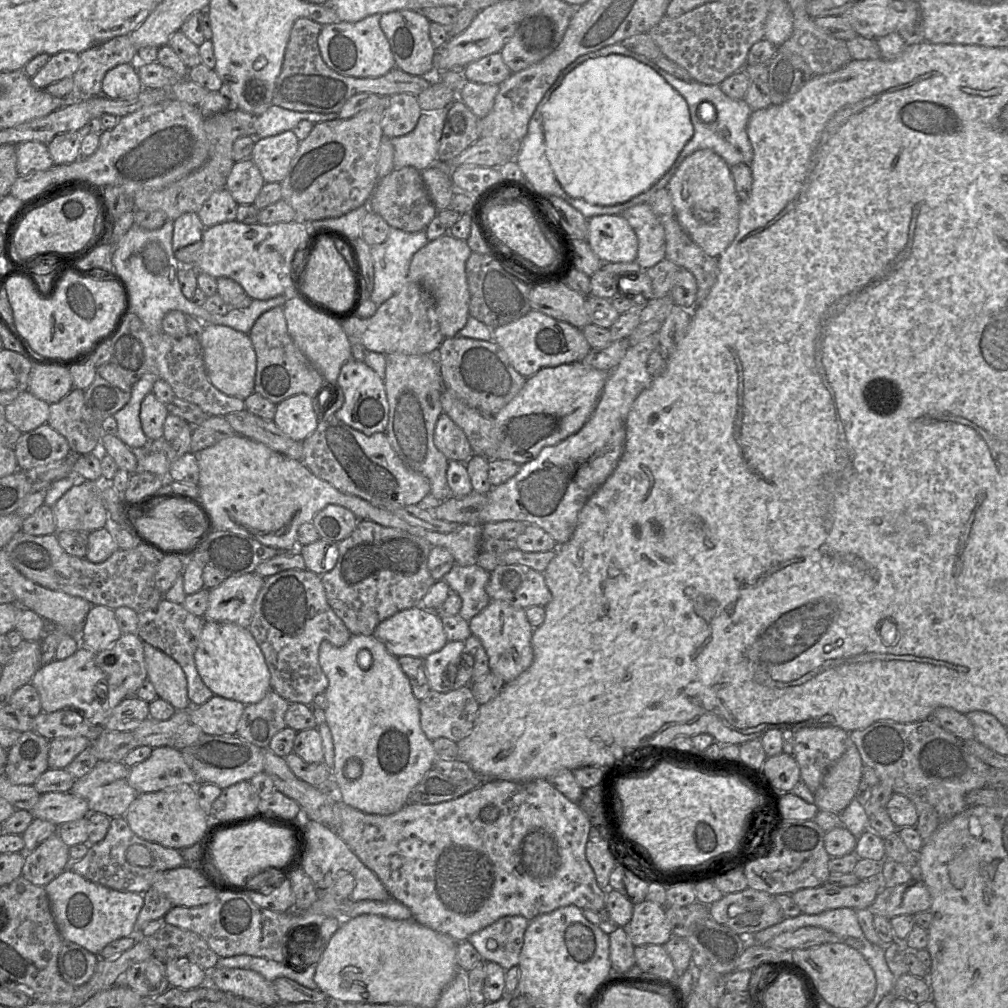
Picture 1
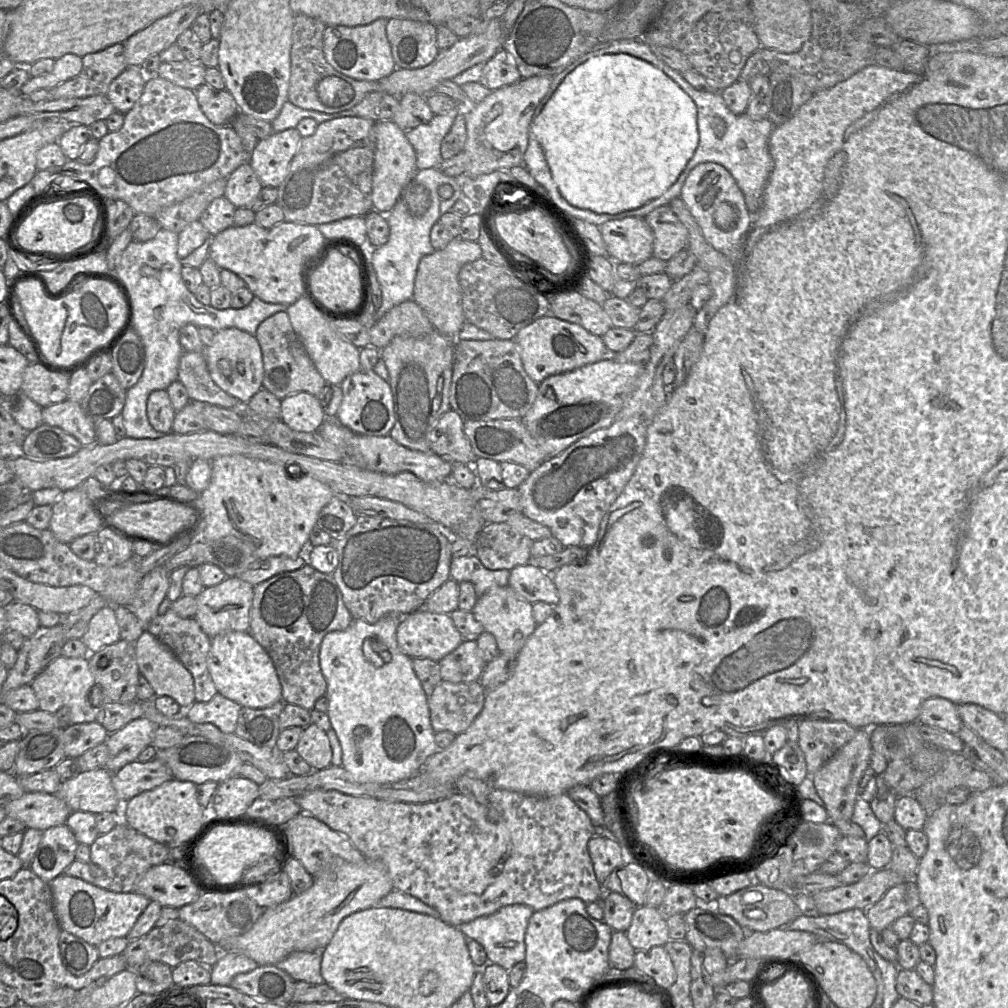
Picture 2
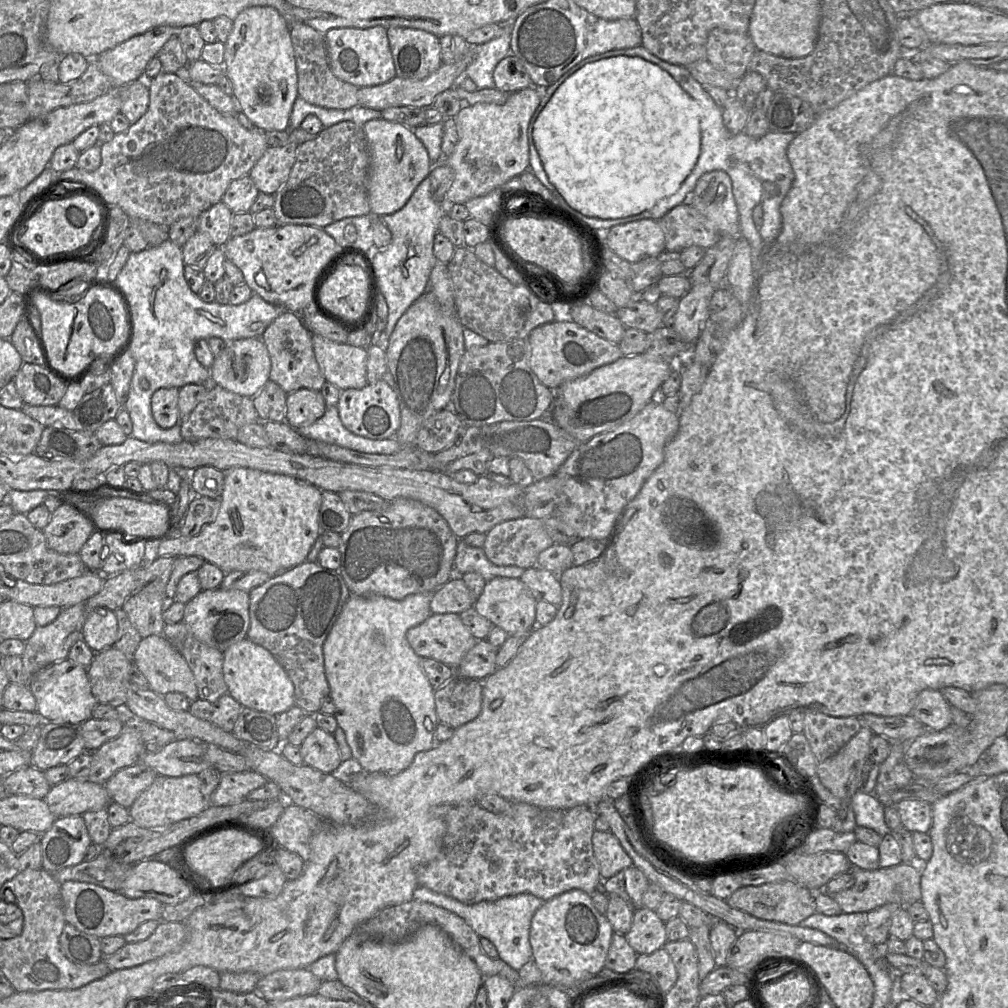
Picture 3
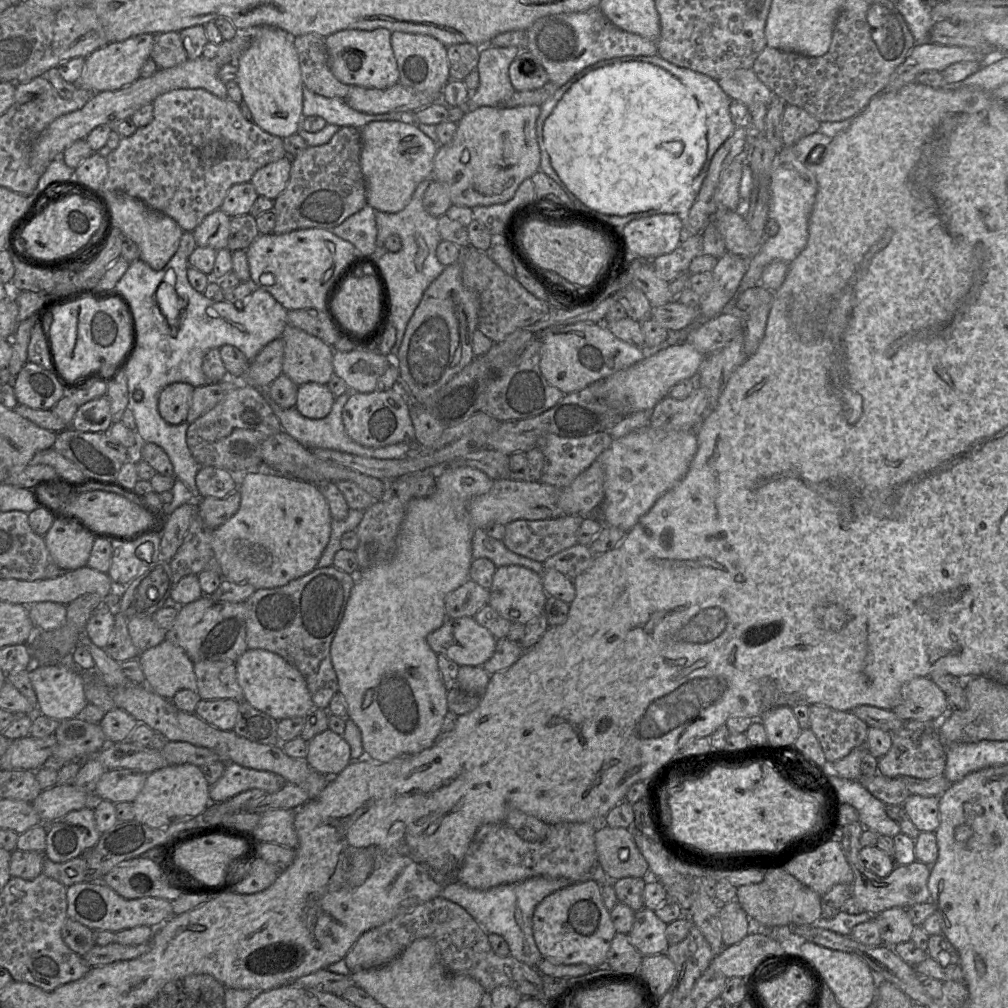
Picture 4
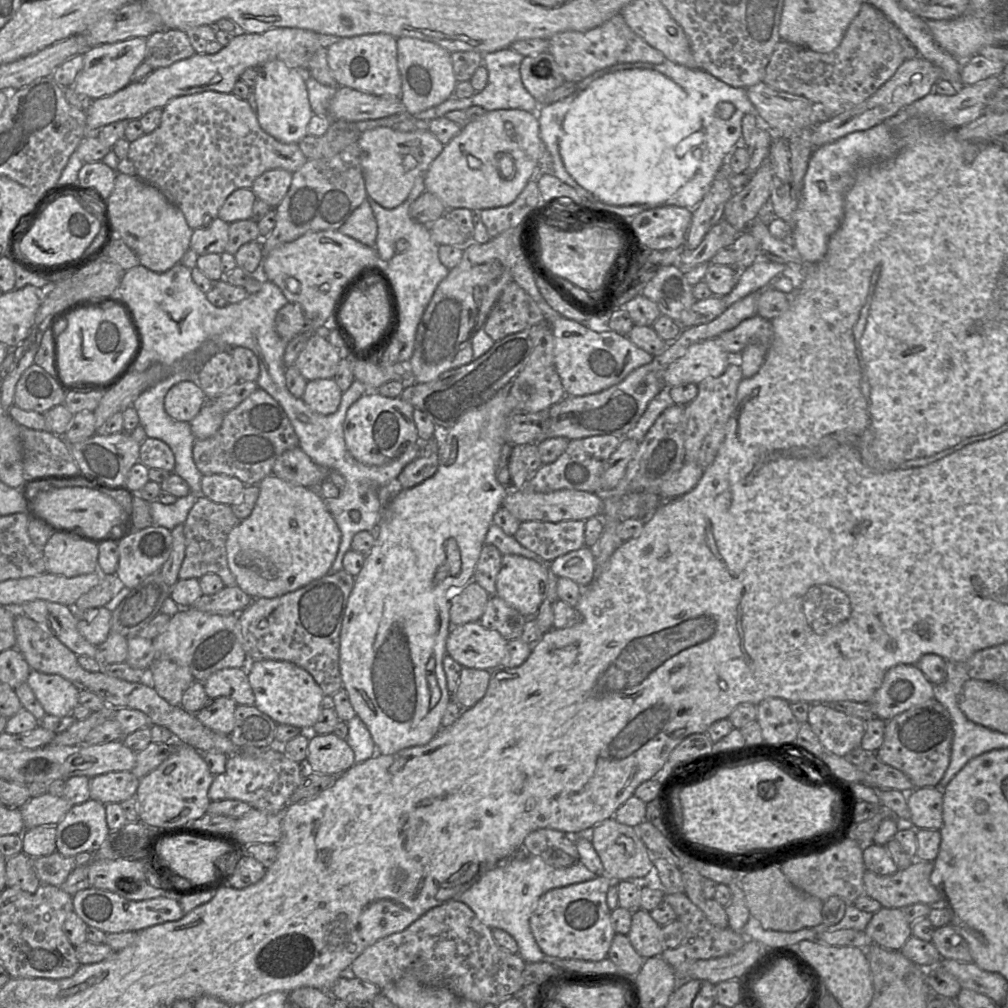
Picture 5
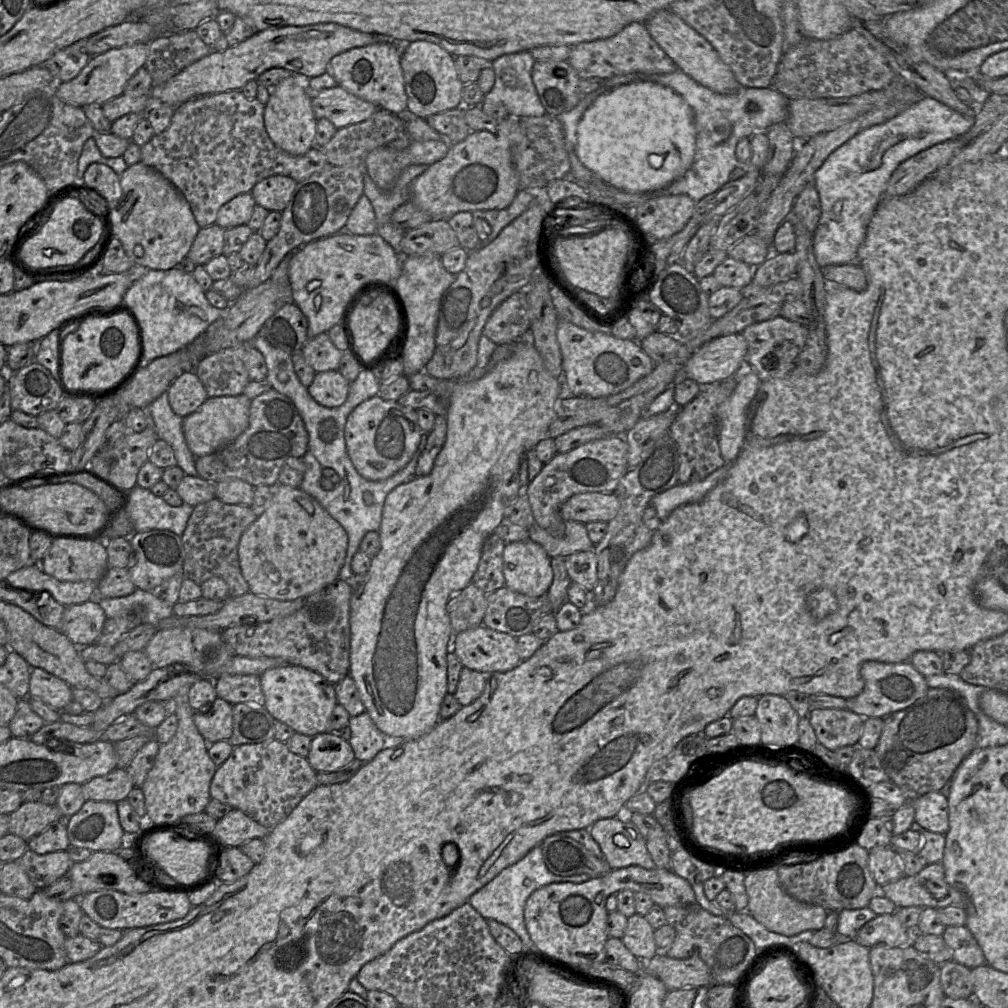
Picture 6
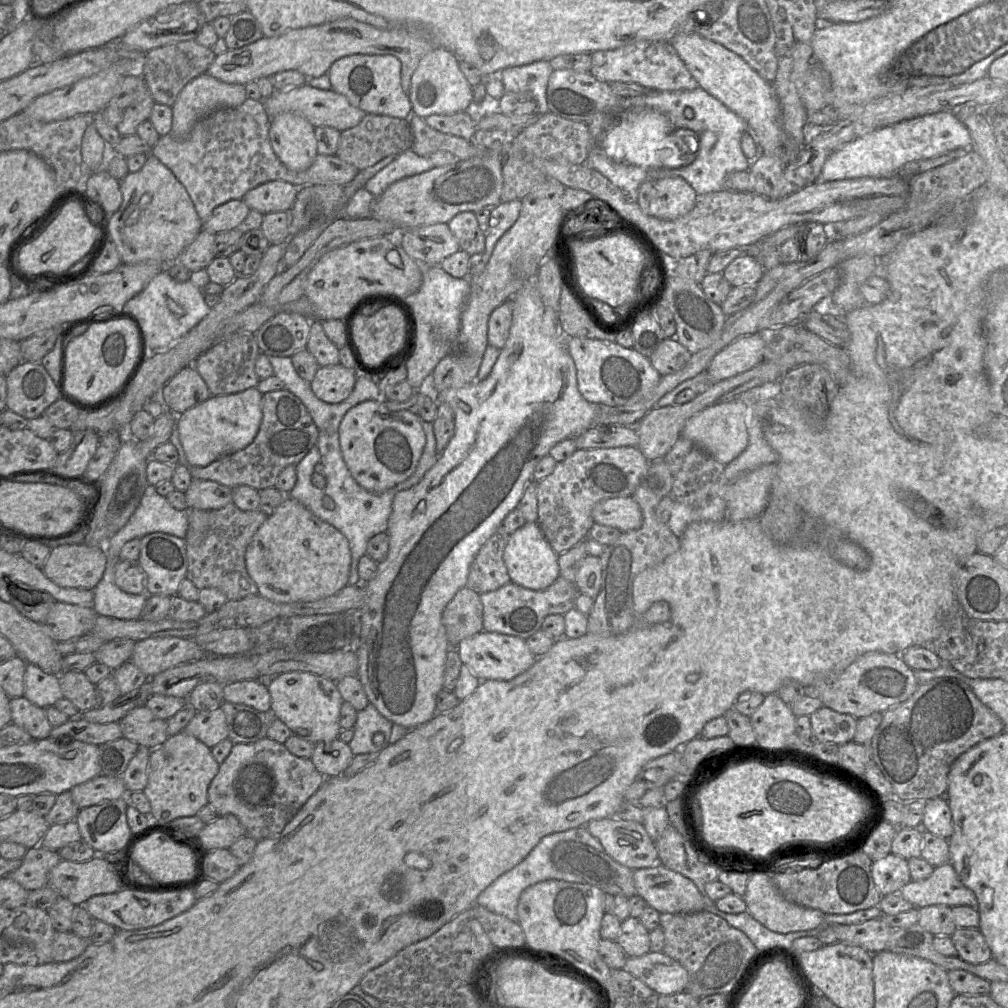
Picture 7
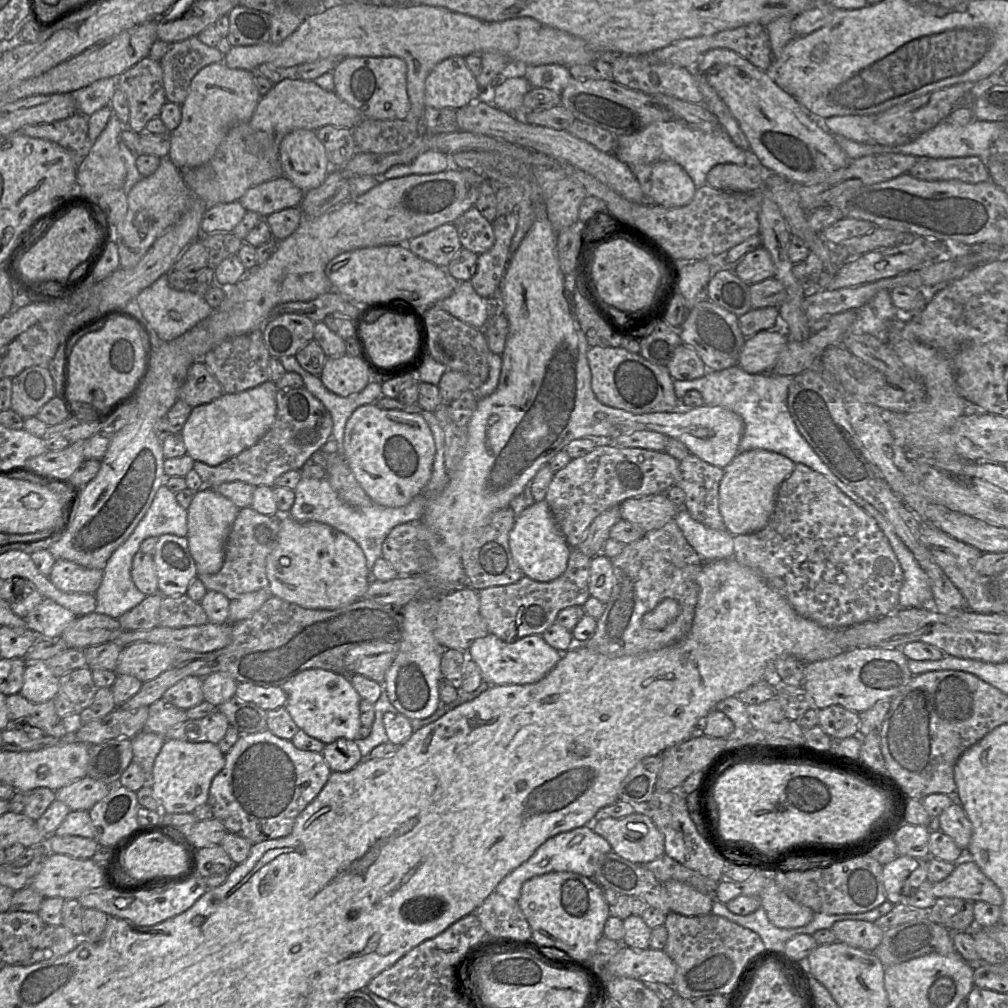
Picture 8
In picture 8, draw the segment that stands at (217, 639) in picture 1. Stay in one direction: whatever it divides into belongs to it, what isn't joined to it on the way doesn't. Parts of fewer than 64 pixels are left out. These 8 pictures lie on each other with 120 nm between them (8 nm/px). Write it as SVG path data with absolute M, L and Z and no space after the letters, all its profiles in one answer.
M307 669L292 677L282 686L286 694L285 709L298 728L324 744L338 738L357 740L362 699L350 682L349 675L324 669Z

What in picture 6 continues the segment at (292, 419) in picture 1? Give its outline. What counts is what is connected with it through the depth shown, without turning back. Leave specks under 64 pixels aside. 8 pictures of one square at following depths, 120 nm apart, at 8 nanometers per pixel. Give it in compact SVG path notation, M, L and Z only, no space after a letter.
M331 370L317 372L307 389L318 404L326 408L335 408L346 401L351 383L337 370Z

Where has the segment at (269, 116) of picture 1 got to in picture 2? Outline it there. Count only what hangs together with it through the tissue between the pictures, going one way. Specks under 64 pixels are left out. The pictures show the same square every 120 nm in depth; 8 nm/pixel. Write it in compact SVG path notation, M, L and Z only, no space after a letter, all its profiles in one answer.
M287 101L281 108L279 115L270 122L274 132L282 132L290 128L296 128L298 123L304 118L312 118L318 124L343 117L354 117L353 110L346 110L337 113L327 114L323 112L317 112L314 110L305 110L295 106L291 102Z

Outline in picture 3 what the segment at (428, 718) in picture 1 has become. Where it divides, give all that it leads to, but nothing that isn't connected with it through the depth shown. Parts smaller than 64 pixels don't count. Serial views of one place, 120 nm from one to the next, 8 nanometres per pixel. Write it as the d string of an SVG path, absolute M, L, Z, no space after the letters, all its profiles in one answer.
M455 671L455 676L452 679L450 679L445 685L443 685L439 689L437 689L434 693L435 710L436 710L436 714L437 714L439 723L444 723L444 724L452 727L453 729L457 729L458 727L466 724L467 722L474 720L481 712L482 699L483 699L483 683L482 683L482 681L476 680L476 679L468 679L468 678L461 677L461 676L456 676L456 671Z

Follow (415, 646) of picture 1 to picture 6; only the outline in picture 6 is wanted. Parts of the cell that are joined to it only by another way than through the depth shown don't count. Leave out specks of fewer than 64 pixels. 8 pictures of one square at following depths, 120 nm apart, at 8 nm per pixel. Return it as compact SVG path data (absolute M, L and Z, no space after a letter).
M483 624L456 633L450 651L457 655L463 667L482 673L506 672L522 662L514 636Z

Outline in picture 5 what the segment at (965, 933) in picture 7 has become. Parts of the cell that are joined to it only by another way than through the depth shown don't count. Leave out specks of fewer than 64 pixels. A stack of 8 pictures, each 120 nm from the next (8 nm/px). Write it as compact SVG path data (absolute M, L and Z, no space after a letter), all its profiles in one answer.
M950 924L935 928L931 942L940 953L942 959L972 962L967 941Z

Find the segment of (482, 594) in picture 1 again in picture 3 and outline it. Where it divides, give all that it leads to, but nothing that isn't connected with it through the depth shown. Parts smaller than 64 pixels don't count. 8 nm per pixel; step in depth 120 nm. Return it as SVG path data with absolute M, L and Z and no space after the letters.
M459 539L454 559L454 570L458 575L468 572L480 574L486 582L495 577L520 578L525 569L517 566L498 566L491 563L483 548L467 545Z

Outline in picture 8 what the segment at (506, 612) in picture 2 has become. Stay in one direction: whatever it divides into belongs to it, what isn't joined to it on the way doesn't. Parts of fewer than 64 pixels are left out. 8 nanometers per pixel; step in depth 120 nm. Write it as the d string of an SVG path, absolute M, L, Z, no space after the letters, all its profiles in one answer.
M545 500L534 502L516 517L508 536L509 548L514 561L525 577L535 581L549 582L564 573L571 547L558 529Z

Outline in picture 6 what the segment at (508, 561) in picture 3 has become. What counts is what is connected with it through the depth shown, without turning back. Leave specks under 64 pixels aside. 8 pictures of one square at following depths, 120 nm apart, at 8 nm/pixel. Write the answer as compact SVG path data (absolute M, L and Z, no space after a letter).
M569 520L565 521L565 528L564 536L556 538L537 524L533 524L528 528L528 535L532 541L541 545L551 558L566 557L579 551L594 549L585 524Z

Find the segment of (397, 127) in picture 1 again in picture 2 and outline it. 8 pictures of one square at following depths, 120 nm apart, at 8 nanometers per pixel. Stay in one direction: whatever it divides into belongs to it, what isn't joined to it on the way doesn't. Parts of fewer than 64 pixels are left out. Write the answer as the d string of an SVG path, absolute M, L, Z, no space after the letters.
M406 93L399 97L399 109L392 121L406 132L429 122L434 116L425 96Z

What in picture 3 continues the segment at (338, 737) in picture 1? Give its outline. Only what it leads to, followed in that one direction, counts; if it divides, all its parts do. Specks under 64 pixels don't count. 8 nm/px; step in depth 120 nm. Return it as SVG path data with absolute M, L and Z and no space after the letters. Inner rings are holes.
M434 592L417 593L402 600L386 596L353 595L345 603L342 612L323 644L324 670L329 684L329 696L334 702L334 717L350 747L352 758L363 771L398 773L406 769L414 756L431 749L435 744L439 720L435 710L434 693L421 660L409 645L406 632L425 621L431 614L430 602ZM374 633L383 634L383 643L376 642Z

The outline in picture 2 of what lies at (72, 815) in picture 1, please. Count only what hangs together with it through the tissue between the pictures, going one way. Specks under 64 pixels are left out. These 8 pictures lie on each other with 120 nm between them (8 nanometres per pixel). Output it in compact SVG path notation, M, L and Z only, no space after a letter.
M25 792L3 808L8 817L23 822L27 828L40 831L65 824L72 812L57 795L46 792Z

